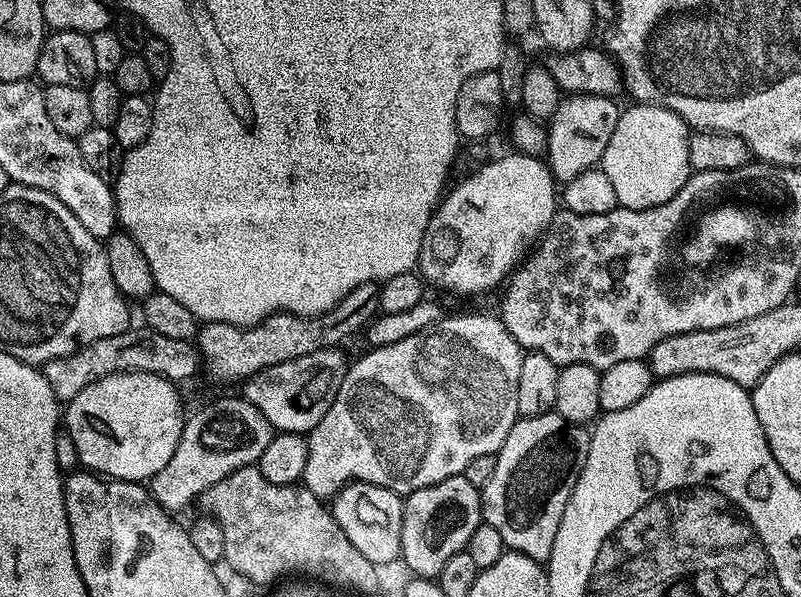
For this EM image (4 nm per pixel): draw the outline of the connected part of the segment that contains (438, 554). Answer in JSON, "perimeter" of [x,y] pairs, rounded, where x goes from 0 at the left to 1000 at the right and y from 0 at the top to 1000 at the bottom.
{"perimeter":[[[563,797],[542,814],[523,817],[503,832],[502,945],[524,968],[548,966],[557,935],[581,923],[587,894],[602,874],[602,824],[581,797]]]}

